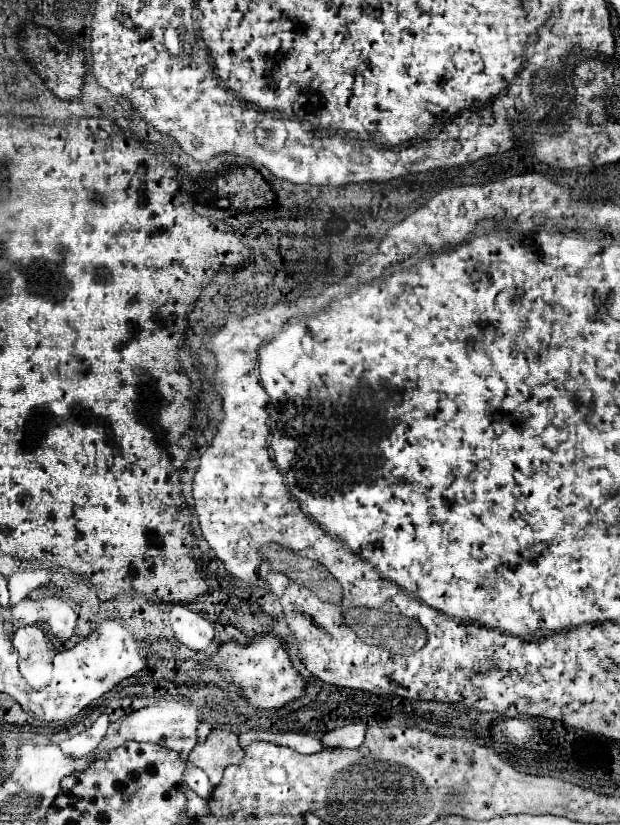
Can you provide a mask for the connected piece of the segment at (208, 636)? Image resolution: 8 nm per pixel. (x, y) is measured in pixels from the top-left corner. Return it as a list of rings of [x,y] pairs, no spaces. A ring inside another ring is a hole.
[[[174,605],[174,609],[170,611],[170,621],[174,625],[176,639],[182,645],[194,651],[202,651],[212,645],[214,627],[200,613],[194,613],[184,605]]]

